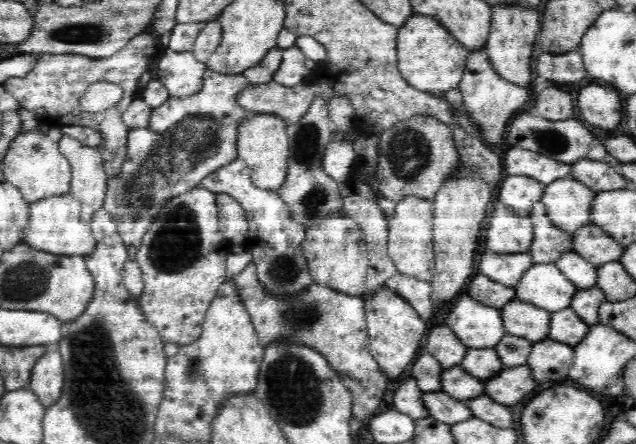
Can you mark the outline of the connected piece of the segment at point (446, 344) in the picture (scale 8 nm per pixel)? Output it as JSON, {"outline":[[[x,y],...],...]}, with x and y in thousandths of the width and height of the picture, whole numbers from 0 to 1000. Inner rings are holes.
{"outline":[[[703,732],[684,736],[671,750],[664,782],[667,793],[684,802],[697,827],[722,822],[739,784],[728,777],[719,752]]]}

